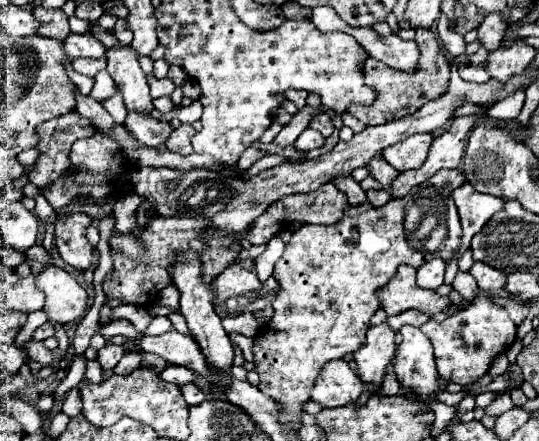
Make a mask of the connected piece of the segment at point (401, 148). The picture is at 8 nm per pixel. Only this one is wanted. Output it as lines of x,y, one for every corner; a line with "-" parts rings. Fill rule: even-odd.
413,134
403,142
397,142
381,152
381,156
399,172
419,168
429,152
433,136
431,134

